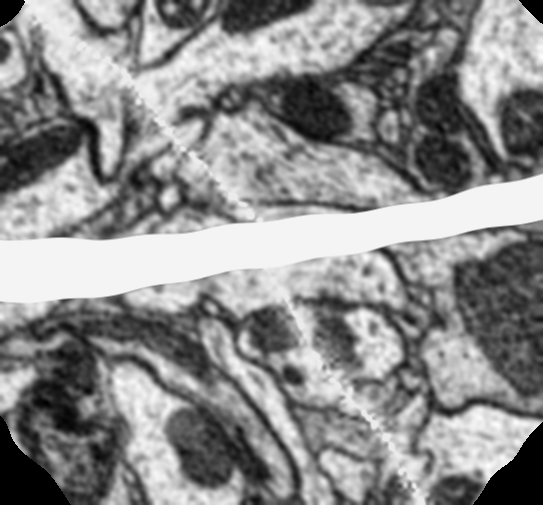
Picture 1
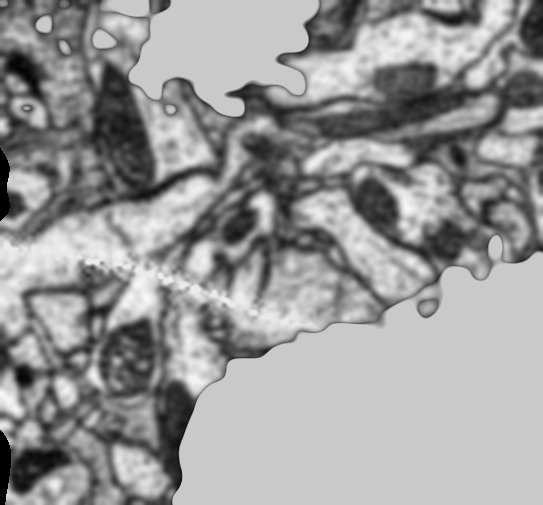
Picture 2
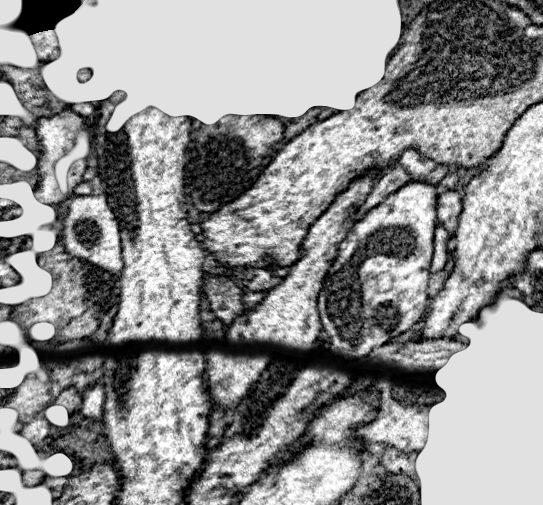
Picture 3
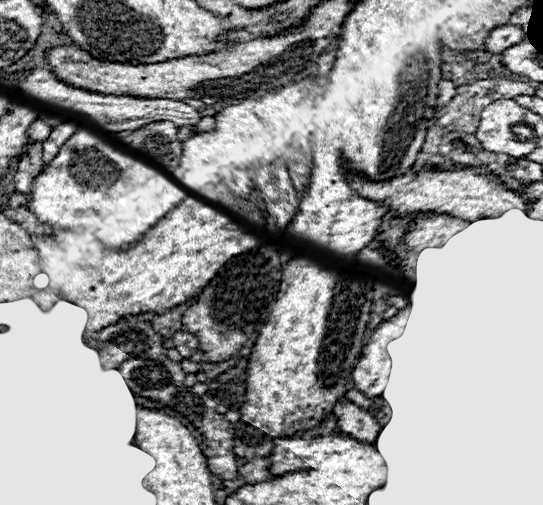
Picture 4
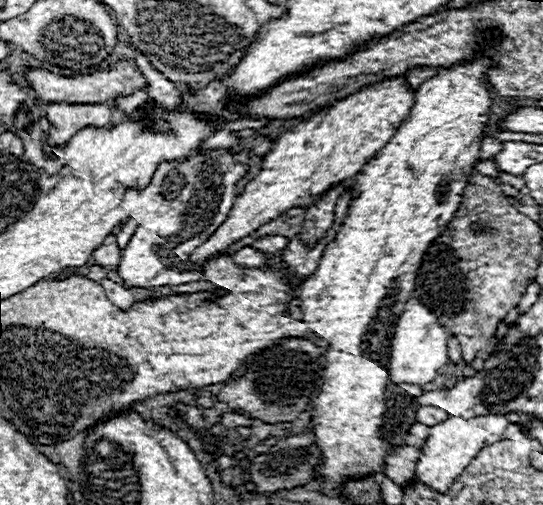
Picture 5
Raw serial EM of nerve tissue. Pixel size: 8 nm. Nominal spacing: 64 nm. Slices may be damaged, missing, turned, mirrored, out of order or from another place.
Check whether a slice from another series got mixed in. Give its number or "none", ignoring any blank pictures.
none

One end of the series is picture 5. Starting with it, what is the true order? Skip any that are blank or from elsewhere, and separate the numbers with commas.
5, 3, 4, 1, 2

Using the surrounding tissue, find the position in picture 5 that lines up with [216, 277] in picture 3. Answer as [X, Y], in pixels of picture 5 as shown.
[310, 255]

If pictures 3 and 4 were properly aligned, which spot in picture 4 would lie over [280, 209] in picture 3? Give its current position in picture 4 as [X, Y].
[201, 227]

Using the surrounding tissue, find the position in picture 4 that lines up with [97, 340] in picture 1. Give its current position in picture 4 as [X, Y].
[278, 53]

